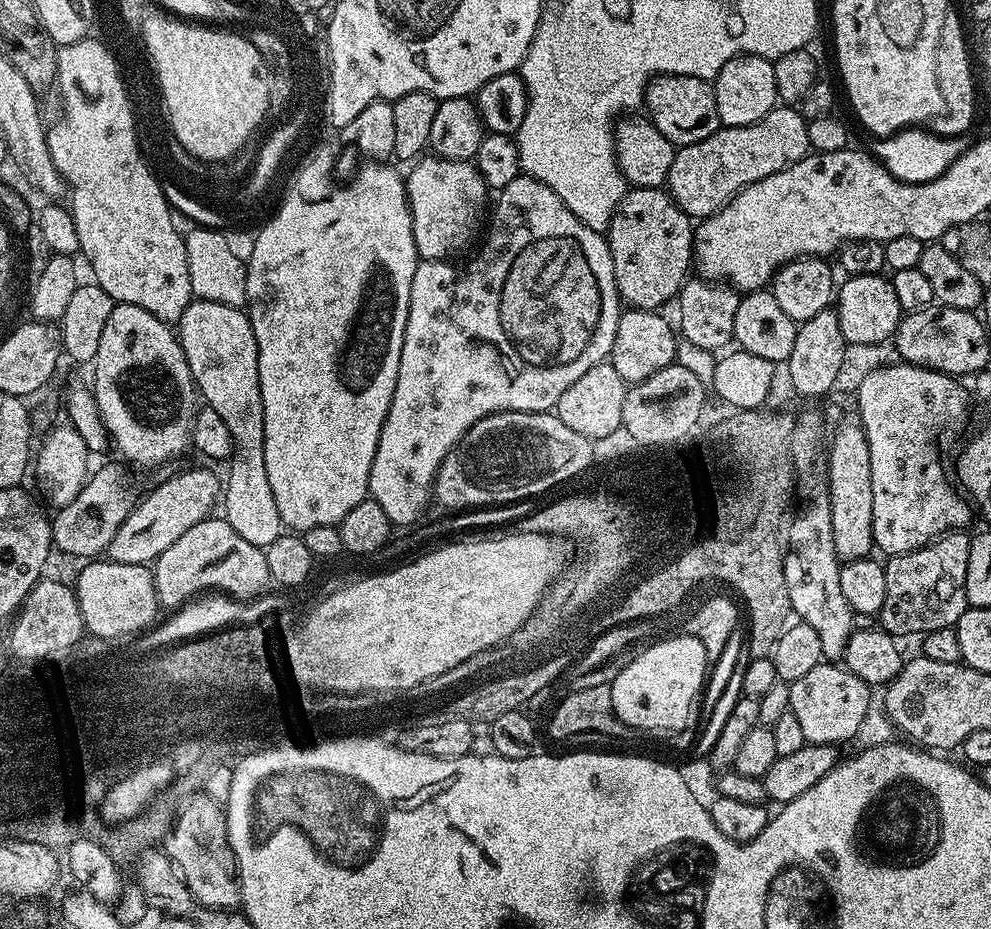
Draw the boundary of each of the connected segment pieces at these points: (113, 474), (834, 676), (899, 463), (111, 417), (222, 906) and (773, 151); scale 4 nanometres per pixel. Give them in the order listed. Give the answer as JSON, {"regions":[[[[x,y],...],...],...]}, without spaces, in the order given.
{"regions":[[[[104,464],[97,472],[95,469],[78,491],[78,496],[61,507],[57,516],[51,517],[52,543],[57,553],[88,556],[84,558],[96,558],[107,553],[114,534],[118,534],[118,526],[122,526],[134,503],[134,496],[124,481],[124,472],[119,468],[121,465],[116,464]]],[[[822,662],[809,670],[803,678],[791,681],[790,706],[788,711],[798,718],[802,734],[809,744],[835,744],[843,746],[860,732],[864,719],[868,716],[868,707],[872,704],[870,685],[854,675],[849,668],[836,662]]],[[[903,362],[887,363],[859,377],[854,393],[855,411],[870,446],[870,470],[874,486],[874,545],[879,551],[881,548],[885,552],[885,557],[917,552],[946,532],[967,529],[972,516],[974,520],[973,505],[957,491],[950,476],[948,481],[944,464],[940,461],[940,452],[936,449],[936,435],[943,428],[960,428],[968,420],[968,392],[960,384],[963,383],[947,372],[918,368]]],[[[116,304],[106,327],[102,330],[102,342],[96,359],[90,365],[92,384],[90,391],[96,400],[100,421],[108,433],[111,447],[121,456],[121,461],[152,468],[164,464],[188,448],[192,439],[192,424],[198,411],[198,389],[192,380],[186,354],[182,350],[177,333],[164,321],[154,318],[142,306]]],[[[201,795],[201,800],[188,804],[178,812],[171,827],[171,832],[165,836],[162,845],[163,851],[168,853],[173,864],[176,865],[184,885],[190,890],[190,894],[203,908],[217,910],[236,910],[241,907],[240,882],[236,875],[236,859],[234,850],[228,841],[228,823],[224,820],[225,809],[219,803],[211,799],[209,795]]],[[[777,106],[764,120],[754,122],[750,126],[721,127],[710,138],[702,138],[702,142],[685,144],[677,147],[674,162],[670,162],[670,174],[666,190],[672,196],[673,202],[693,221],[705,220],[722,210],[746,186],[766,178],[770,174],[778,174],[789,164],[798,162],[803,156],[809,155],[808,121],[792,106]]]]}

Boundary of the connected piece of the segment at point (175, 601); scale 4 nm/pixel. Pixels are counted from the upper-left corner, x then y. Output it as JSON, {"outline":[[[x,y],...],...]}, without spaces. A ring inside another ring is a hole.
{"outline":[[[209,518],[198,522],[198,526],[190,526],[190,530],[186,530],[186,534],[182,534],[182,538],[178,538],[178,542],[170,546],[170,550],[163,552],[154,561],[151,570],[157,605],[161,609],[168,608],[167,610],[176,610],[193,598],[211,593],[213,590],[219,590],[235,598],[256,598],[265,591],[263,588],[269,587],[270,584],[268,567],[261,548],[246,542],[246,538],[242,538],[242,534],[238,534],[238,530],[230,527],[227,520],[223,518]]]}

